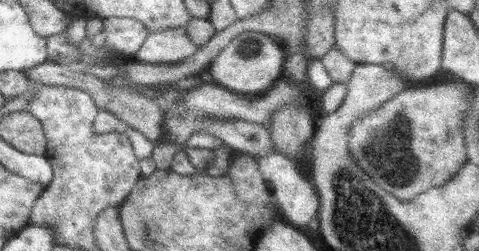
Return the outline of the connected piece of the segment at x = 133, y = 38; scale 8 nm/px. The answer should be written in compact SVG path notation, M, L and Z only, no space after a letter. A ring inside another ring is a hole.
M109 17L103 19L103 33L106 35L105 43L116 54L134 57L149 30L140 23L140 20L131 17Z

